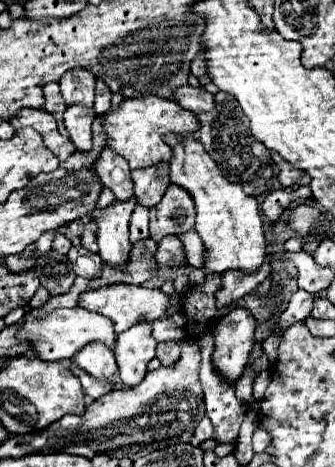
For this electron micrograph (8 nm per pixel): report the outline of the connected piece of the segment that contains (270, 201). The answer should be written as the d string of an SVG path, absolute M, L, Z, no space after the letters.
M273 190L265 196L265 200L261 204L261 210L267 216L267 220L271 224L275 224L275 222L279 222L281 214L289 208L289 204L293 200L295 200L295 194L291 190Z

